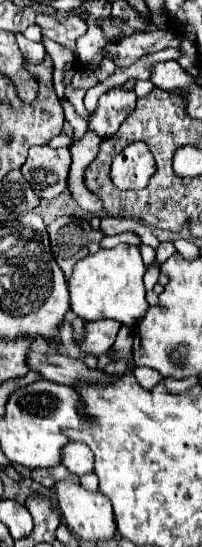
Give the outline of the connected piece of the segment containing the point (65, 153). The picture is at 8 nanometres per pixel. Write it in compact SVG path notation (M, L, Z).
M33 147L29 149L21 173L41 199L53 199L65 189L69 165L71 165L69 149Z

